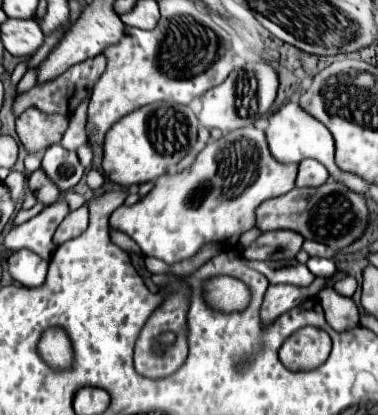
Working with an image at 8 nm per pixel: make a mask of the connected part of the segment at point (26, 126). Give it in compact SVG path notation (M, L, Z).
M27 108L17 118L17 134L31 154L39 154L51 144L61 142L63 134L69 128L69 116L43 114L37 108Z

